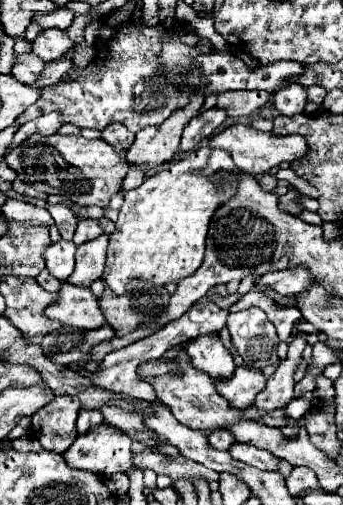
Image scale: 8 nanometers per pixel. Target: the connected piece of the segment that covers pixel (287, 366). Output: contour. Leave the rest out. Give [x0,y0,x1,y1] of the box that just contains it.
[255,337,307,417]

